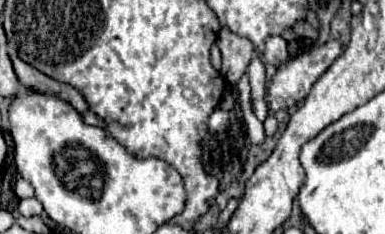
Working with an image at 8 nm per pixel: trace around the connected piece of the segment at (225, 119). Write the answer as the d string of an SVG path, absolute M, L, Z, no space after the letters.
M216 109L208 119L209 129L216 133L226 133L230 128L230 113L223 109Z

